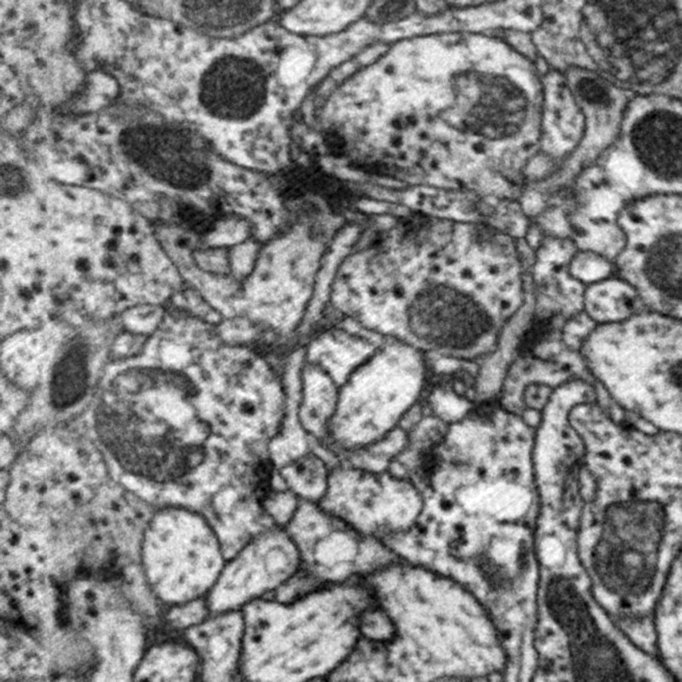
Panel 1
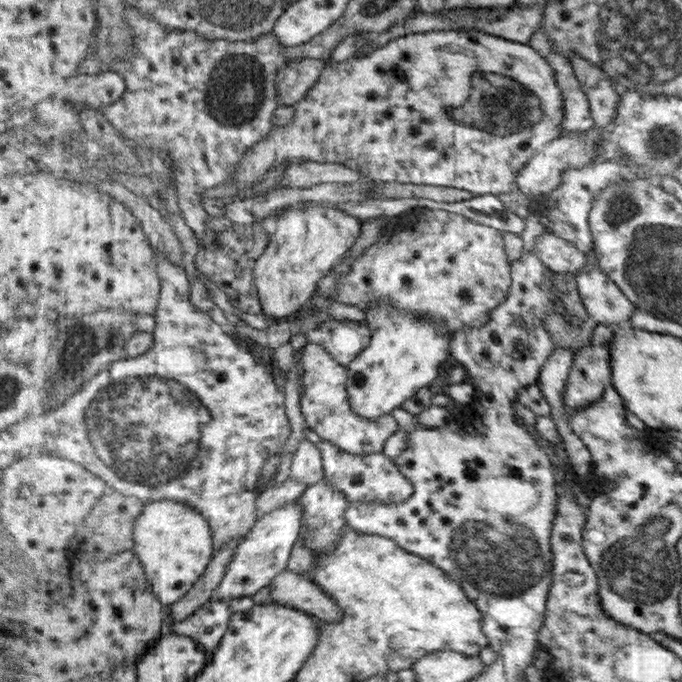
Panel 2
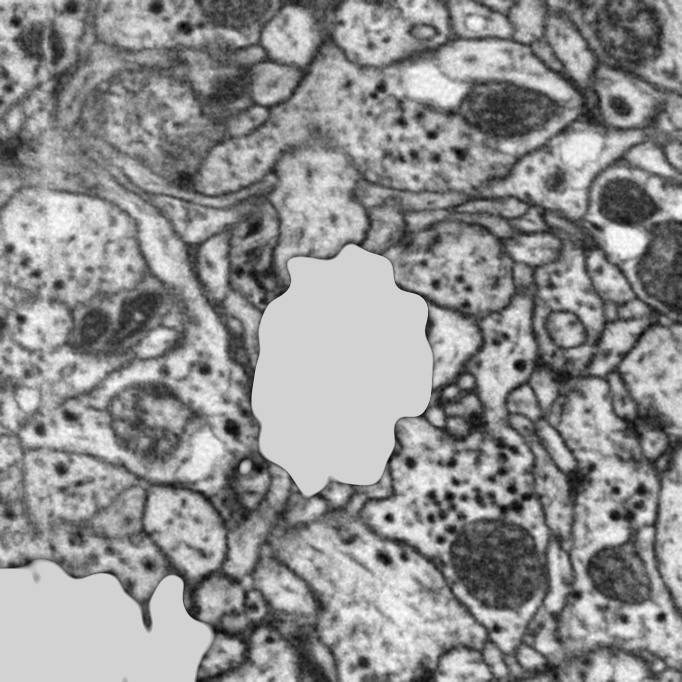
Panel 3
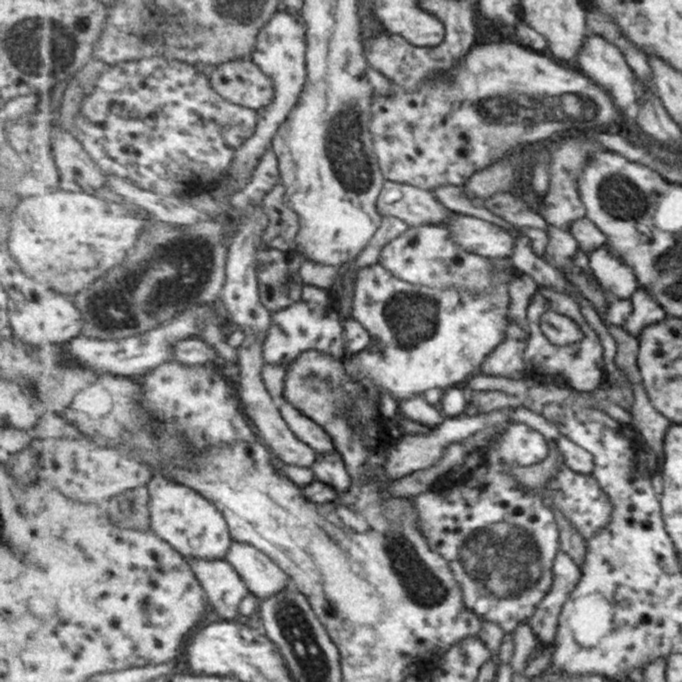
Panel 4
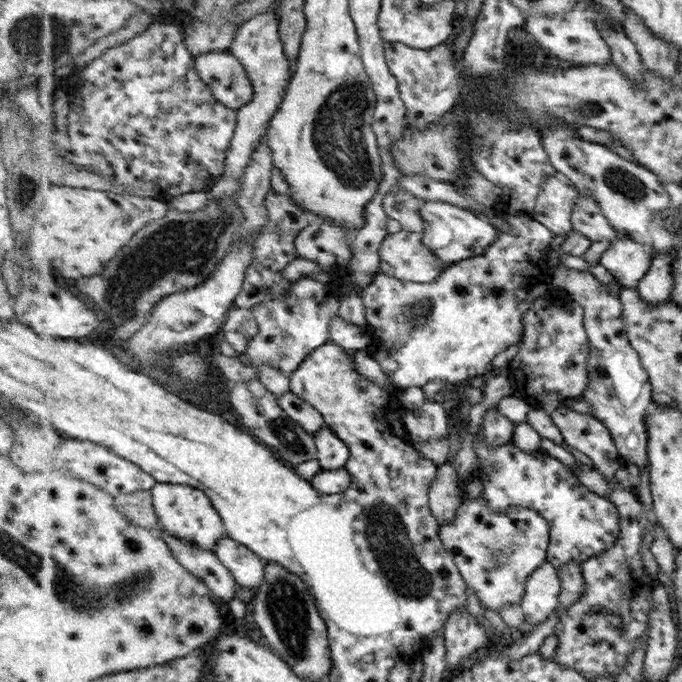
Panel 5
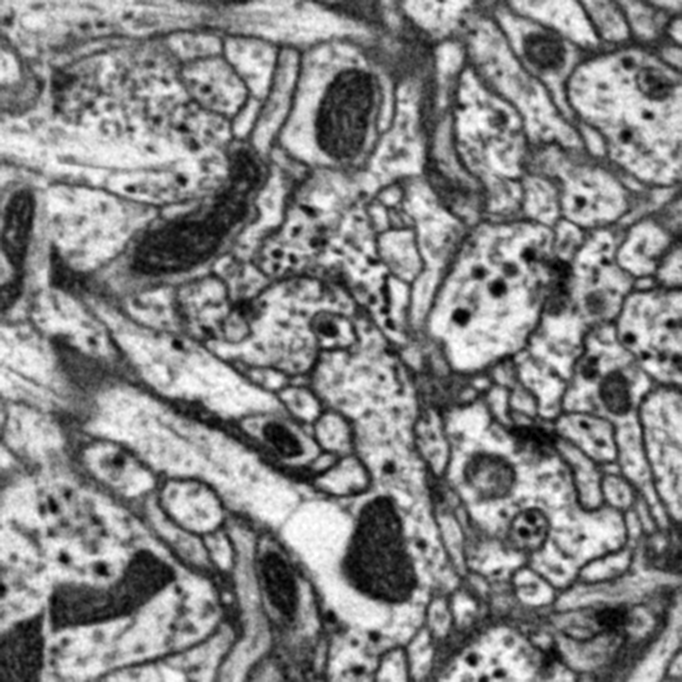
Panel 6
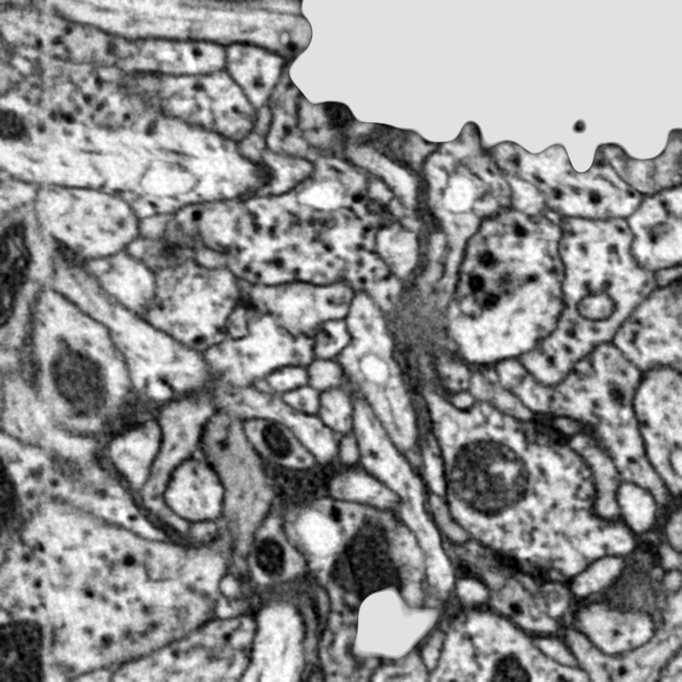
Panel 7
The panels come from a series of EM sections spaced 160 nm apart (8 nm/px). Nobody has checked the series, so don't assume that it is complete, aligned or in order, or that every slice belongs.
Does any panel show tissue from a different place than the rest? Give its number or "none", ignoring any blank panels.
none

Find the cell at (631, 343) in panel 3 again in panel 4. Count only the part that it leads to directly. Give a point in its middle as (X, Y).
(647, 311)

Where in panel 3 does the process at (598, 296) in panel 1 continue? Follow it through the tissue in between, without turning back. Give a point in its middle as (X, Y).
(610, 282)

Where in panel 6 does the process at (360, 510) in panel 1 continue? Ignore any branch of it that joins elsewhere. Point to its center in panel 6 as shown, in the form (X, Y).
(302, 401)

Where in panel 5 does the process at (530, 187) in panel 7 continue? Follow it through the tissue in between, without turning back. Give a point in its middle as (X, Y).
(555, 205)

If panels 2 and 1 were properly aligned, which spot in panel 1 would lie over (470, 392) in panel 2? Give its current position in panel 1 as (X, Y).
(470, 398)

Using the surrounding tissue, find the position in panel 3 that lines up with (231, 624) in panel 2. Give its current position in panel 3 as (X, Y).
(249, 624)

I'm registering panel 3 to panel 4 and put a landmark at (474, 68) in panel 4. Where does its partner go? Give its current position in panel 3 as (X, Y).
(473, 70)

